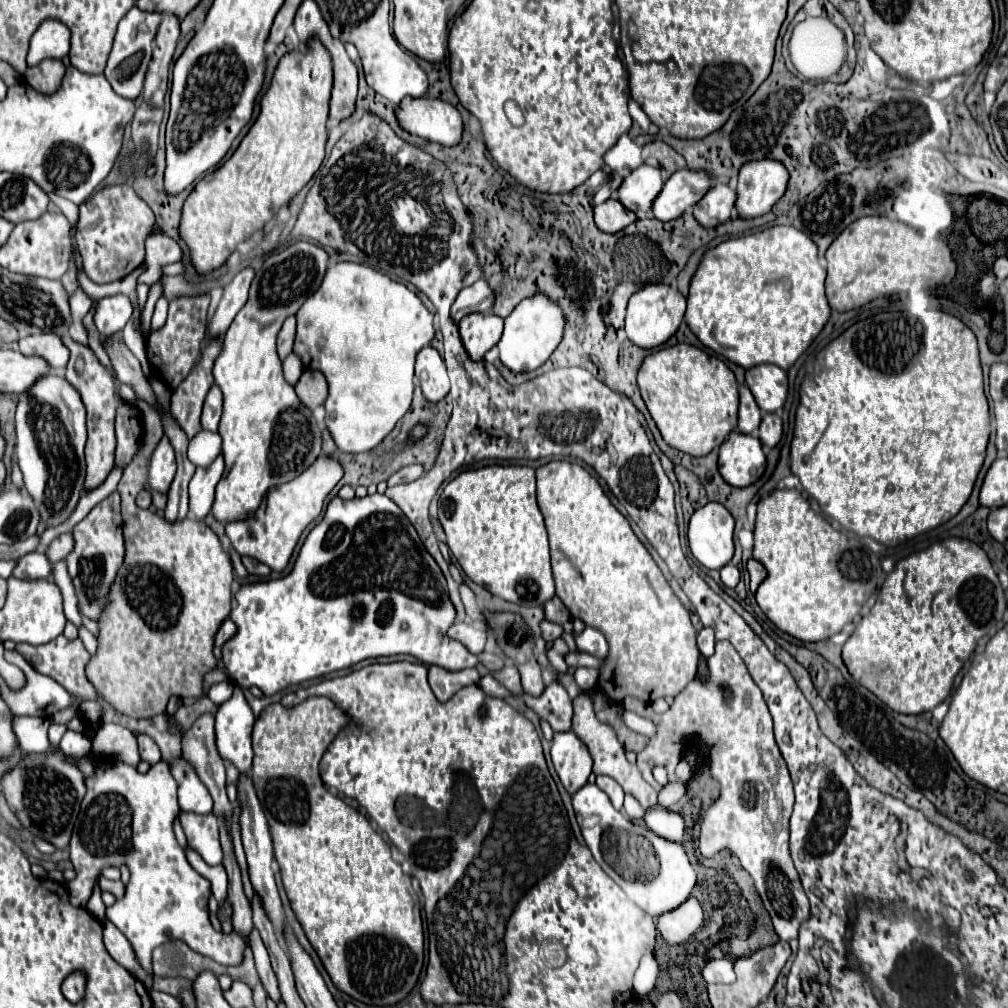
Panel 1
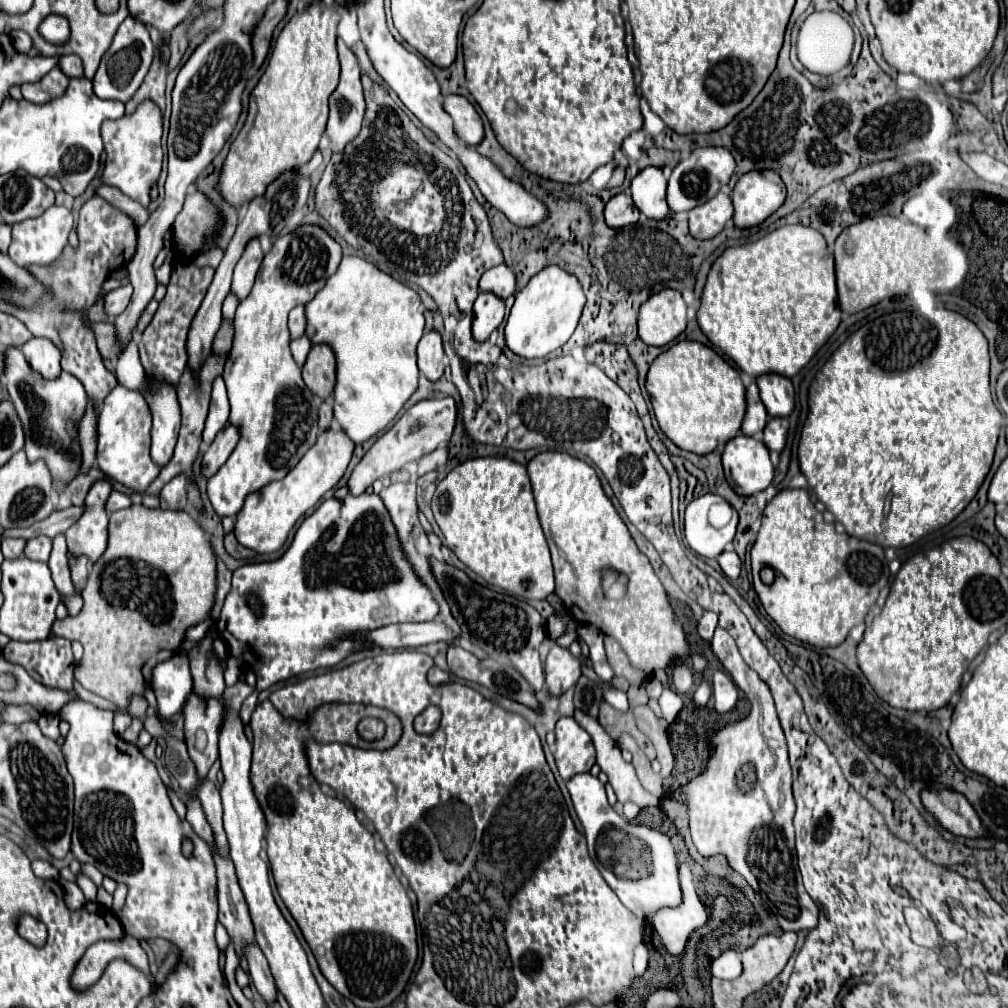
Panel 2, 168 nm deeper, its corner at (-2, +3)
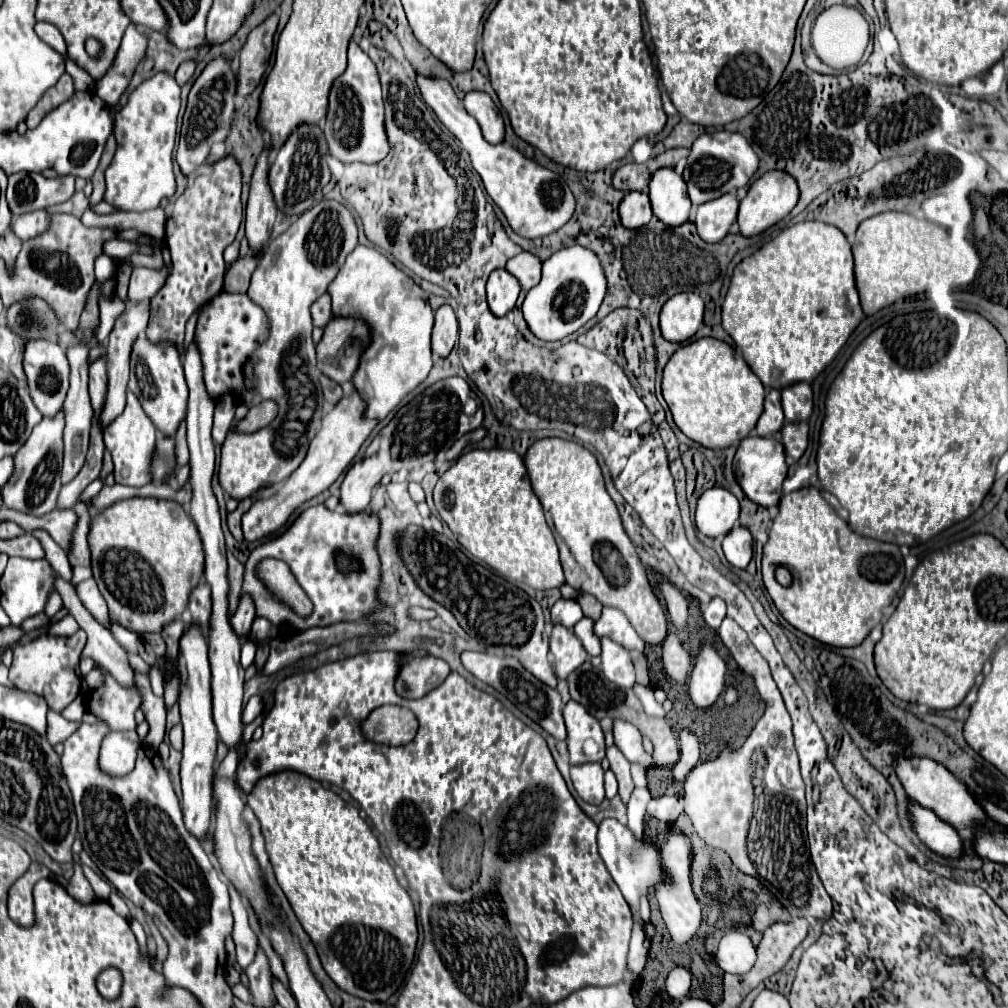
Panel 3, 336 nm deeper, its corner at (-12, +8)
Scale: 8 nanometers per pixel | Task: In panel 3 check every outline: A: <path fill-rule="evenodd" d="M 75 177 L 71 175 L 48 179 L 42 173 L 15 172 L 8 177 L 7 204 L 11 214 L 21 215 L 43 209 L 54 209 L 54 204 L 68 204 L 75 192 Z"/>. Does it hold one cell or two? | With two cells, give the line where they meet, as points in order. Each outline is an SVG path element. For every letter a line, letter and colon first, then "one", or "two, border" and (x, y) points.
A: one

